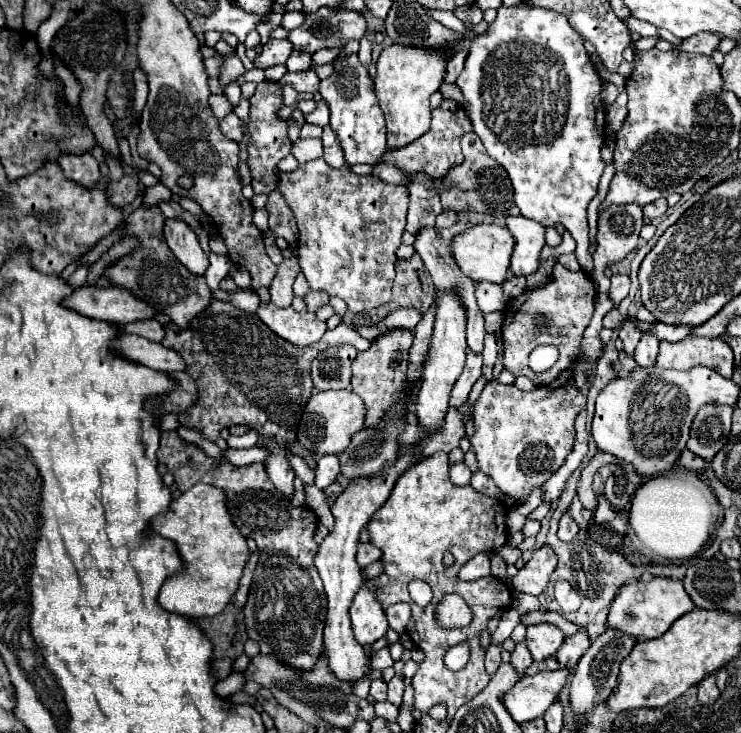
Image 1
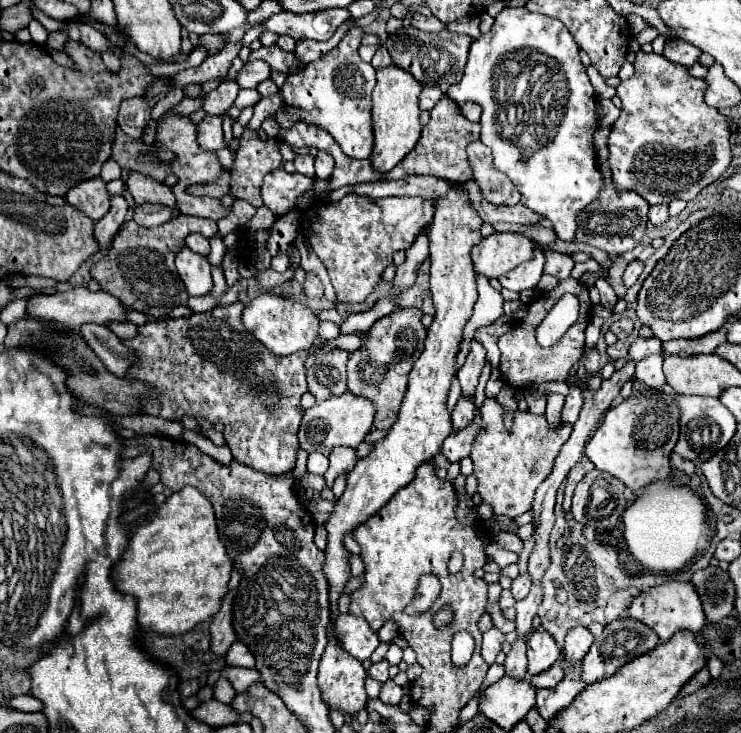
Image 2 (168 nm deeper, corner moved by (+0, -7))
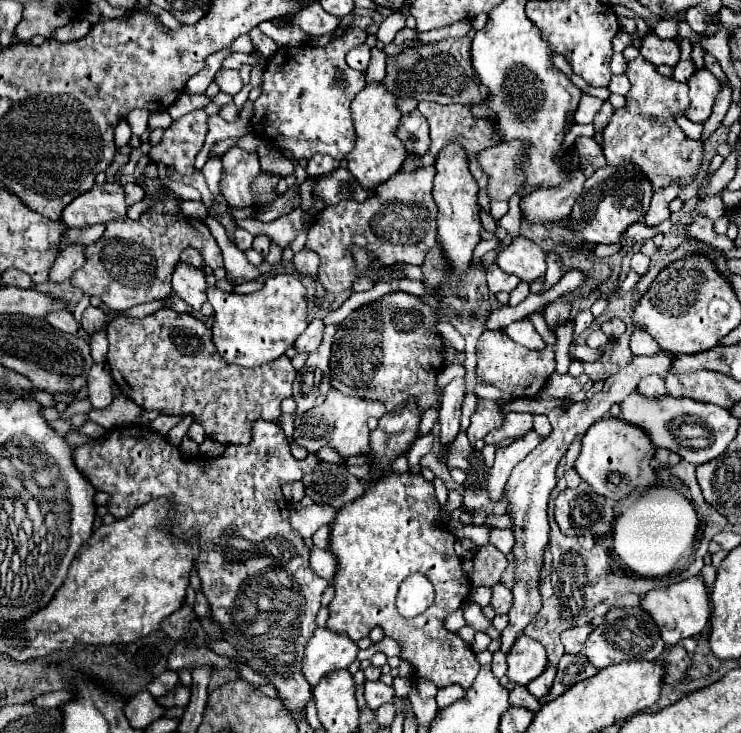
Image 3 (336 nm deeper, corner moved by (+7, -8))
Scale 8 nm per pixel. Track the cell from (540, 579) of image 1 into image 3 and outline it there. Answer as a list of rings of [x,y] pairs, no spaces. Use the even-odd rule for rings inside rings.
[[[497,583],[495,587],[491,587],[491,591],[493,591],[491,607],[495,609],[495,613],[497,613],[497,615],[507,613],[509,607],[511,607],[511,601],[513,601],[513,593],[511,593],[511,589],[507,589],[505,585]]]

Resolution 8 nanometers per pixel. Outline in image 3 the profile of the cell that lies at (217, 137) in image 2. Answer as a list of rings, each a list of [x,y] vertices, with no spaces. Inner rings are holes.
[[[197,109],[181,119],[173,121],[169,129],[165,129],[163,139],[149,151],[149,159],[153,163],[173,165],[181,175],[193,175],[195,157],[203,149],[207,137],[207,115]]]

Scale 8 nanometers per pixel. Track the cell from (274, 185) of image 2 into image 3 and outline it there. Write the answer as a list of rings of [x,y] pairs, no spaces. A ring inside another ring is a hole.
[[[433,165],[417,167],[411,173],[397,171],[397,175],[393,175],[389,181],[381,183],[381,187],[377,187],[375,193],[369,199],[365,199],[363,203],[357,203],[357,201],[337,203],[337,207],[327,207],[317,215],[315,223],[309,227],[307,247],[313,249],[321,257],[319,281],[323,283],[323,287],[329,293],[343,293],[343,291],[351,289],[353,259],[349,259],[349,251],[347,251],[349,243],[361,245],[361,247],[373,251],[377,255],[377,259],[381,259],[381,263],[389,263],[389,265],[393,265],[397,261],[411,263],[411,265],[423,263],[429,249],[437,243],[437,203],[433,199],[433,177],[435,177]]]

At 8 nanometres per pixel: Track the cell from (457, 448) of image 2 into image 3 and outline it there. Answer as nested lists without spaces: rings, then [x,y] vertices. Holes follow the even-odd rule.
[[[477,401],[477,411],[473,413],[473,423],[467,429],[467,437],[471,443],[483,439],[489,431],[499,429],[503,425],[505,411],[495,401]]]

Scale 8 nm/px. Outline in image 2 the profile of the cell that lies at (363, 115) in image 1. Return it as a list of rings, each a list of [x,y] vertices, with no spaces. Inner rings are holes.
[[[350,28],[340,44],[316,62],[310,62],[302,72],[290,74],[282,86],[284,102],[302,108],[302,120],[322,126],[340,144],[348,158],[364,160],[374,152],[374,128],[372,128],[372,90],[376,84],[372,64],[362,62],[358,46],[362,28]]]

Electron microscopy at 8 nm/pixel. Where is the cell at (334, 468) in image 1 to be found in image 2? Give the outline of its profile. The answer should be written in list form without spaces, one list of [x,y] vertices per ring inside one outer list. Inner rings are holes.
[[[310,454],[308,456],[308,472],[324,476],[328,470],[328,458],[324,454]]]

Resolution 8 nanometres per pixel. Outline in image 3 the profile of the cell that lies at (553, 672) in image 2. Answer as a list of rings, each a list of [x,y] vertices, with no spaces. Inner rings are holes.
[[[549,665],[549,667],[543,671],[543,675],[541,675],[541,677],[533,679],[533,681],[527,685],[529,693],[531,693],[535,699],[541,699],[541,697],[545,697],[545,695],[549,693],[551,685],[553,685],[555,673],[557,673],[557,667],[555,667],[555,665]]]

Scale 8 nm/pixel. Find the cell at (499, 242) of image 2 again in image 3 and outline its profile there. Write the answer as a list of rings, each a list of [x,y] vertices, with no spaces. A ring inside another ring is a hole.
[[[517,237],[507,249],[499,253],[499,267],[511,275],[517,275],[521,281],[531,283],[545,275],[545,251],[529,239]]]

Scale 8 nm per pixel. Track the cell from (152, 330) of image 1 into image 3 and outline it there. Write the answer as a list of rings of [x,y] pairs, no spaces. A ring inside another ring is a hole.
[[[87,307],[85,311],[83,311],[83,317],[81,317],[81,327],[89,333],[89,335],[93,335],[95,331],[99,331],[101,327],[105,325],[105,313],[101,311],[101,309],[97,309],[97,307]]]

